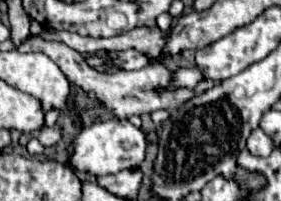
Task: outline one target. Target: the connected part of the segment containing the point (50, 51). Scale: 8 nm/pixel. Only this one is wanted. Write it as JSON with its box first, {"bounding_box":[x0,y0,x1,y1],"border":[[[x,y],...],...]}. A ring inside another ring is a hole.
{"bounding_box":[17,37,215,119],"border":[[[27,37],[19,47],[17,47],[21,53],[29,53],[29,51],[41,51],[45,55],[49,55],[57,65],[59,69],[67,75],[67,79],[75,85],[79,85],[91,99],[97,99],[97,101],[103,101],[107,105],[107,109],[111,109],[119,119],[127,119],[131,115],[143,115],[143,113],[153,113],[157,109],[167,109],[167,111],[173,111],[177,109],[179,105],[183,105],[185,101],[189,101],[191,97],[195,95],[201,95],[205,91],[209,91],[215,81],[213,79],[203,79],[199,85],[195,85],[193,89],[189,87],[175,87],[175,89],[169,89],[169,85],[173,83],[173,71],[167,69],[163,63],[153,63],[153,65],[147,65],[145,69],[139,69],[139,71],[123,71],[123,69],[117,69],[115,73],[99,73],[95,69],[91,69],[87,63],[85,63],[85,57],[81,53],[77,53],[75,49],[69,49],[67,45],[61,45],[57,41],[47,41],[47,39],[41,39],[41,37]]]}

